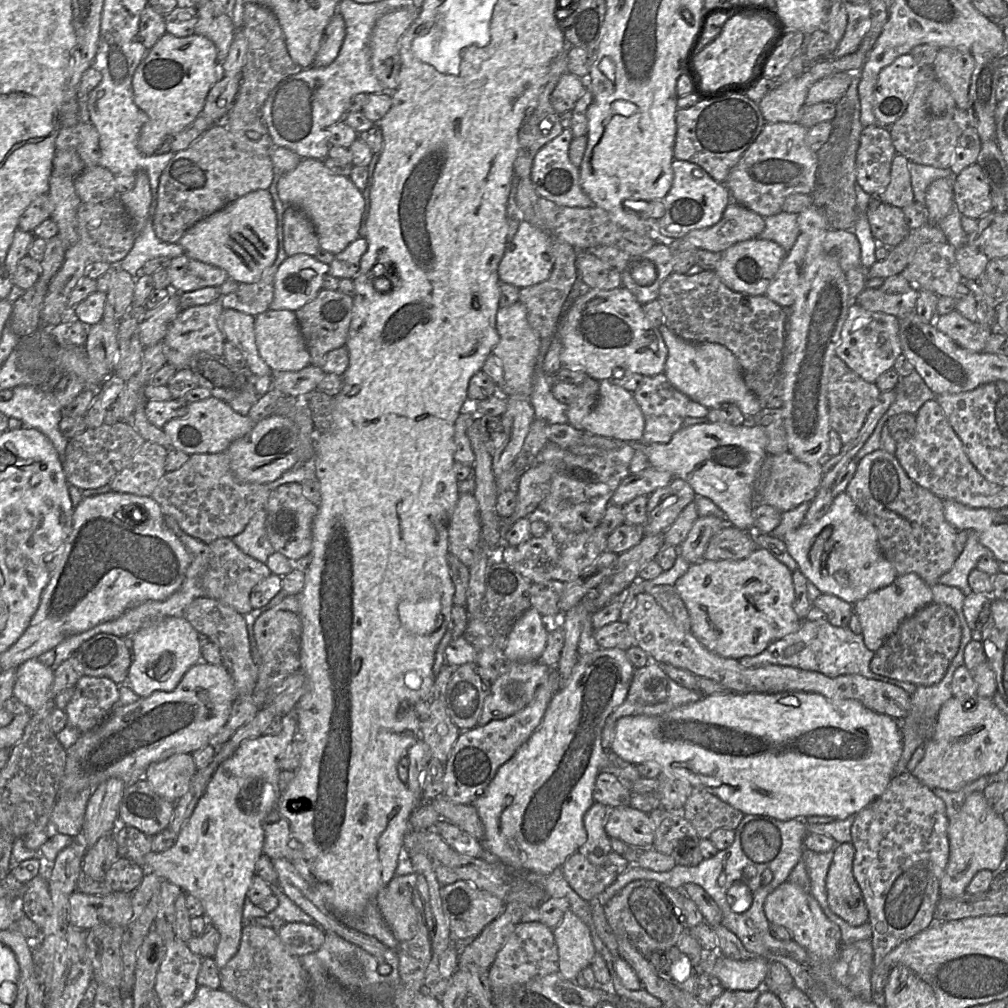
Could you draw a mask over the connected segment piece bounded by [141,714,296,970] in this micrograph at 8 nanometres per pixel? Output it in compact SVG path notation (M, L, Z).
M287 714L283 717L281 717L281 722L282 722L282 730L279 734L277 735L268 735L268 736L265 736L265 735L260 735L256 738L252 738L252 739L248 739L246 741L244 741L240 746L239 748L234 752L234 754L226 759L225 761L223 761L219 766L218 768L216 769L216 771L214 772L212 778L210 779L206 789L205 789L205 792L204 794L202 795L202 797L199 799L191 817L188 819L188 821L185 823L185 825L182 827L178 837L177 837L177 840L175 842L175 844L165 850L165 851L162 851L160 853L156 853L156 852L150 852L148 854L146 854L143 858L143 861L144 861L144 867L141 867L144 871L144 875L147 874L147 873L154 873L156 874L157 876L161 877L161 878L164 878L164 879L167 879L169 880L170 882L178 885L186 894L191 894L193 896L195 896L196 898L198 898L200 900L200 902L202 903L203 907L204 907L204 917L207 917L208 921L211 922L216 928L217 930L219 931L220 933L220 940L219 940L219 943L217 945L217 948L216 948L216 952L215 952L215 955L213 957L209 957L209 958L214 958L215 962L216 962L216 965L217 967L221 970L226 964L227 962L237 953L238 949L239 949L239 945L240 945L240 941L241 941L241 935L242 935L242 928L243 928L243 925L242 925L242 916L243 916L243 907L244 907L244 901L245 901L245 898L247 896L247 892L249 890L249 887L251 886L251 883L252 883L252 880L255 876L255 866L256 866L256 863L257 861L259 860L260 856L262 855L263 853L263 843L264 843L264 830L263 830L263 826L262 826L262 823L265 819L265 817L273 810L276 809L276 806L277 806L277 802L280 798L280 795L281 795L281 791L279 789L279 785L278 785L278 781L279 781L279 775L280 775L280 768L279 768L279 761L280 759L282 759L283 757L283 754L287 751L288 747L290 746L290 743L294 740L295 738L295 734L296 734L296 719L295 719L295 716L294 714Z

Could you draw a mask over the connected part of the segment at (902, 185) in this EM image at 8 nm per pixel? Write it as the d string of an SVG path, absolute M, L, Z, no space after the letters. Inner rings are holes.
M897 153L892 160L889 184L877 196L872 197L878 197L881 201L899 208L904 208L916 201L912 190L908 163L909 160L905 156Z

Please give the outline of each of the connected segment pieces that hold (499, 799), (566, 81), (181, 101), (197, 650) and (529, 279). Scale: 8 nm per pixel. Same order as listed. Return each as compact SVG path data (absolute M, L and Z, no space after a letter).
M600 648L595 652L584 656L578 655L578 660L573 668L572 674L566 684L555 693L546 710L543 720L528 741L523 744L515 755L505 764L499 767L495 777L489 783L484 793L472 804L477 810L479 818L484 826L484 838L480 841L485 851L490 852L498 860L518 870L534 872L537 874L550 874L556 868L561 868L563 863L586 842L587 833L583 824L583 817L587 810L595 803L593 789L598 775L608 765L607 751L602 746L602 731L607 717L625 701L636 668L626 656L626 651L619 648Z
M569 72L561 76L551 93L551 105L558 114L574 109L588 82Z
M166 32L154 44L132 78L134 102L149 118L138 137L137 145L143 154L154 154L164 141L201 114L211 87L221 78L220 65L214 43L197 33L176 37Z
M168 617L132 635L132 664L127 684L140 698L155 691L173 691L183 676L202 660L201 636L185 617Z
M522 220L513 239L507 243L504 255L498 265L498 276L502 283L519 289L546 281L553 269L551 239L548 231L541 230Z

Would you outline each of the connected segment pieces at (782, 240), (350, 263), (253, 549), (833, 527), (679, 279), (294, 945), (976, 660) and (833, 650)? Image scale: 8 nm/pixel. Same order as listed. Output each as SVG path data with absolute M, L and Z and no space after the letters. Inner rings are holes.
M781 211L764 217L764 221L765 227L758 237L778 243L788 253L800 233L798 214Z
M358 237L329 264L329 275L338 279L354 279L360 270L360 261L368 248L366 237Z
M259 510L245 529L232 538L241 551L262 563L266 563L269 556L275 552L268 539L266 519L266 510Z
M846 491L834 498L830 510L820 519L809 525L800 525L786 533L782 540L797 562L800 571L821 593L834 595L850 604L855 604L869 593L890 585L898 576L895 567L885 558L880 549L874 524L859 511Z
M704 270L702 273L688 276L687 274L679 274L676 272L671 273L661 284L659 296L657 299L660 302L662 311L664 314L663 325L665 325L673 334L679 338L690 342L690 343L717 343L725 346L729 349L737 358L743 378L748 389L755 395L755 397L761 402L762 409L765 404L770 400L771 394L775 388L777 382L779 382L779 376L782 372L782 362L783 362L783 351L785 345L785 334L786 334L786 324L788 317L780 305L769 300L766 296L754 296L748 294L742 294L729 289L718 277L715 271Z
M285 923L276 932L286 949L298 956L317 952L326 940L320 927L303 923Z
M971 640L964 650L964 666L977 686L977 695L993 699L997 692L995 674L989 665L982 643Z
M825 619L815 621L803 620L800 628L770 644L764 651L754 656L745 656L739 662L745 667L764 665L780 665L819 672L827 677L836 678L841 675L857 674L868 679L879 680L902 688L912 695L917 686L909 682L875 674L870 669L870 662L875 652L869 650L864 643L862 634L855 634L847 627L836 627Z

